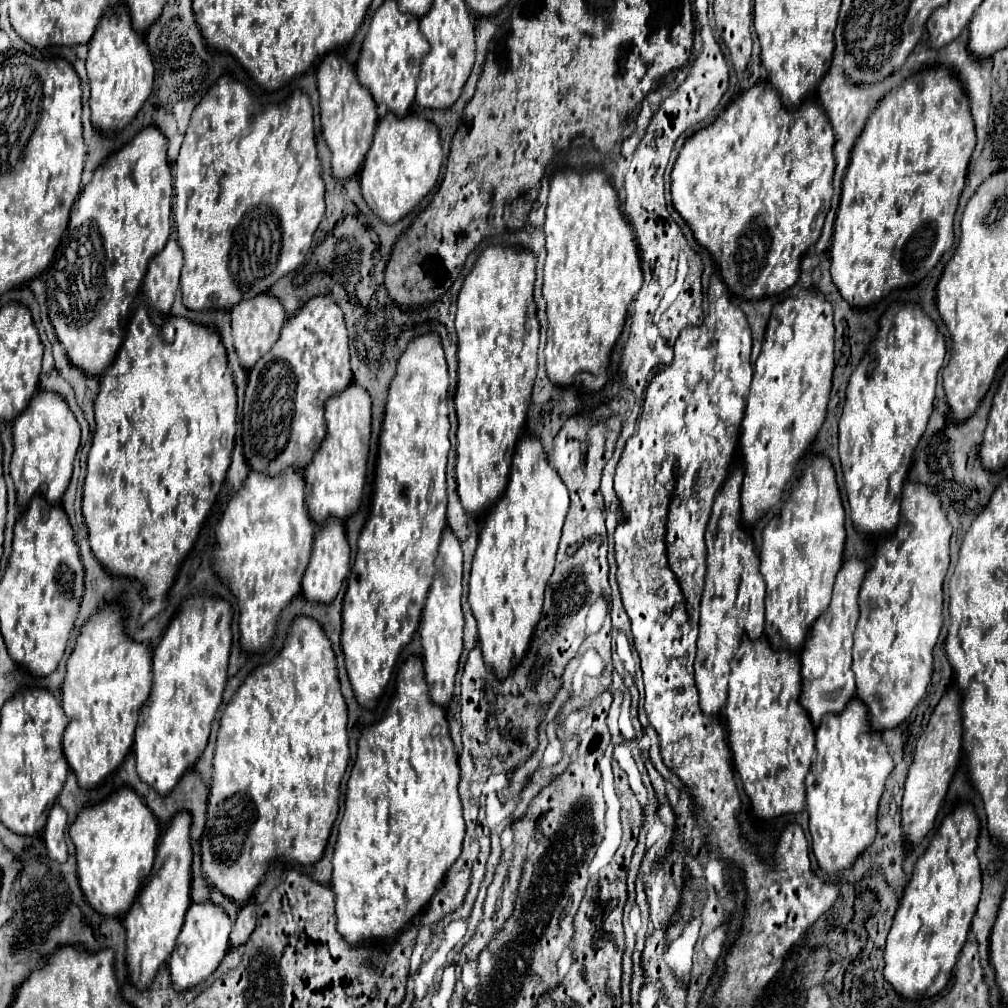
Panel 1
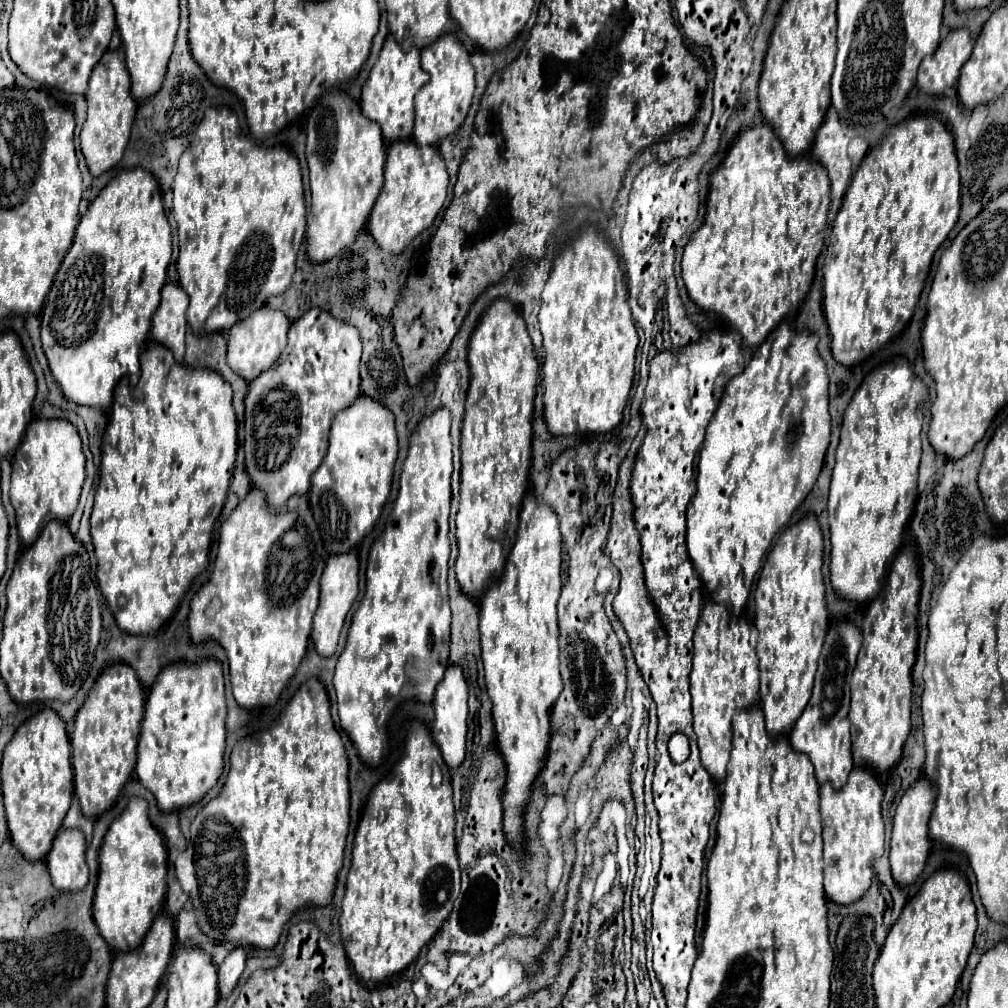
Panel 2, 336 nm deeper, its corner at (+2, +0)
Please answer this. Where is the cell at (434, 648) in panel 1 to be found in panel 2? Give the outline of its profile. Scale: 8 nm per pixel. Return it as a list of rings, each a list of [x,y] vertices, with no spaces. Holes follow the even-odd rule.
[[[450,663],[444,679],[438,683],[434,693],[434,727],[432,737],[436,745],[442,751],[442,757],[450,769],[458,767],[466,755],[466,719],[468,719],[468,687],[462,673],[462,667],[458,663]]]

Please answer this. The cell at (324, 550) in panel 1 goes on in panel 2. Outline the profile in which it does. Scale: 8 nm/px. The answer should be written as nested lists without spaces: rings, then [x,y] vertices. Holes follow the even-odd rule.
[[[354,551],[342,553],[342,555],[332,555],[326,561],[322,579],[320,579],[320,603],[318,611],[312,623],[312,641],[316,645],[316,651],[322,657],[330,657],[336,651],[338,645],[338,635],[342,631],[344,619],[358,595],[358,557]]]

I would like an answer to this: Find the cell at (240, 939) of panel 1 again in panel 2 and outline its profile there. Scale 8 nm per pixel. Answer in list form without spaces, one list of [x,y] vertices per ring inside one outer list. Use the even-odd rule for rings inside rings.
[[[234,947],[224,963],[220,965],[218,971],[218,989],[220,989],[220,997],[228,997],[232,993],[232,989],[236,987],[242,971],[244,971],[244,963],[246,963],[246,953],[242,947]]]

